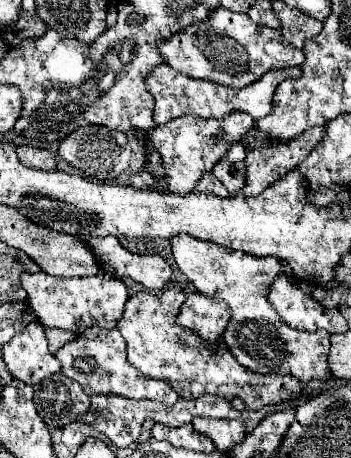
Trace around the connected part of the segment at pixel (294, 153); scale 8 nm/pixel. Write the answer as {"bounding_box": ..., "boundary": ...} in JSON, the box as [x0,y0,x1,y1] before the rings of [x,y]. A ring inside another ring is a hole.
{"bounding_box":[242,125,326,195],"boundary":[[[318,125],[302,131],[298,137],[290,139],[288,145],[276,145],[270,149],[252,149],[246,155],[248,175],[242,195],[258,195],[276,179],[284,177],[288,171],[294,171],[298,163],[320,143],[326,135],[326,127]]]}

